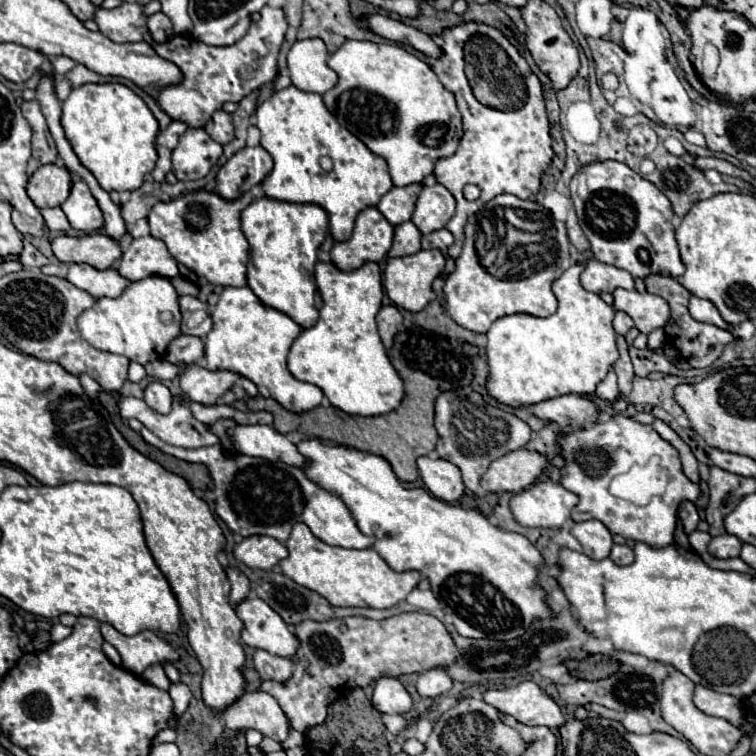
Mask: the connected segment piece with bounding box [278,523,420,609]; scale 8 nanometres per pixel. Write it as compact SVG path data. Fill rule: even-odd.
M296 523L286 541L288 557L278 565L286 577L292 577L298 585L304 585L322 597L326 597L334 607L372 607L388 609L404 601L406 595L420 583L418 571L396 573L388 563L370 549L344 549L332 547L312 535L308 525Z

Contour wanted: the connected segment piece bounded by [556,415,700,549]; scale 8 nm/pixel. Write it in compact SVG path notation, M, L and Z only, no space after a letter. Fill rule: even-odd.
M614 415L606 423L596 421L590 429L566 431L556 441L562 449L562 457L566 459L560 485L580 497L578 505L572 509L574 521L598 519L608 527L612 535L622 535L624 539L640 541L652 545L654 549L662 549L674 543L678 503L686 499L696 501L696 497L700 495L700 487L682 473L678 451L666 439L662 439L652 429L652 425L642 425L626 415ZM654 455L658 455L662 459L662 465L668 469L668 489L662 497L654 497L648 505L640 507L620 497L614 497L608 491L608 485L614 477L626 473L632 465L646 465Z

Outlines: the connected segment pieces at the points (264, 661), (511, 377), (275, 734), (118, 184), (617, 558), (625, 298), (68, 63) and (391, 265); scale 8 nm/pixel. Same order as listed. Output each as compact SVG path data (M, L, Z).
M256 651L254 655L254 667L260 673L260 677L266 681L288 681L294 671L294 663L284 657L274 657L268 651Z
M574 263L570 269L566 269L558 279L554 279L552 289L558 293L558 309L550 317L534 317L528 313L514 313L504 315L496 319L488 331L488 343L486 343L486 357L490 367L488 377L488 393L498 399L504 405L510 407L522 407L540 403L544 399L560 397L566 393L594 393L596 385L604 381L608 369L614 365L618 357L616 349L616 333L612 329L614 309L606 305L600 295L586 291L578 277L584 271L584 263Z
M252 691L244 693L234 705L222 711L222 721L230 729L256 729L274 741L286 741L290 721L270 693Z
M84 83L72 89L72 93L62 105L62 127L82 165L94 173L94 177L106 191L138 189L144 183L144 175L150 173L156 165L156 135L160 131L158 121L148 109L148 105L130 87L122 83Z
M614 545L612 553L610 553L610 559L616 565L630 565L634 561L634 551L628 545Z
M616 289L614 291L614 307L628 313L640 333L648 335L654 329L660 329L670 319L670 307L668 303L652 293L638 293L638 291L626 291Z
M54 57L52 59L52 67L54 67L54 73L68 73L76 63L70 59L70 57Z
M428 249L428 251L418 251L414 255L386 259L386 269L384 269L384 289L388 297L402 309L406 311L422 311L436 295L432 291L432 281L442 273L444 269L444 255L438 249Z

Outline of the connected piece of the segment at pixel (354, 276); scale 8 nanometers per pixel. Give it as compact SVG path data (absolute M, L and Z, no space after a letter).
M318 261L316 263L316 285L322 295L324 307L320 309L320 319L312 327L302 329L302 333L292 343L290 353L288 353L290 373L300 381L318 385L334 407L350 415L384 415L384 413L394 411L404 397L404 385L386 355L386 349L382 345L382 339L378 335L376 321L374 321L382 305L382 297L384 297L382 275L380 275L378 263L368 261L354 271L340 271L334 263Z

